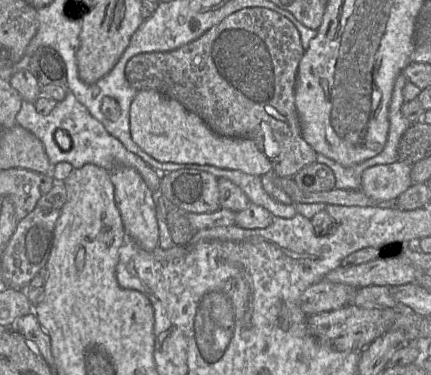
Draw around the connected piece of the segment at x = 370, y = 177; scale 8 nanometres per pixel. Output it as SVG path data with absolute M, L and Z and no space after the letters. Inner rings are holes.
M402 161L372 166L362 173L360 190L378 204L394 203L413 184L411 168Z

